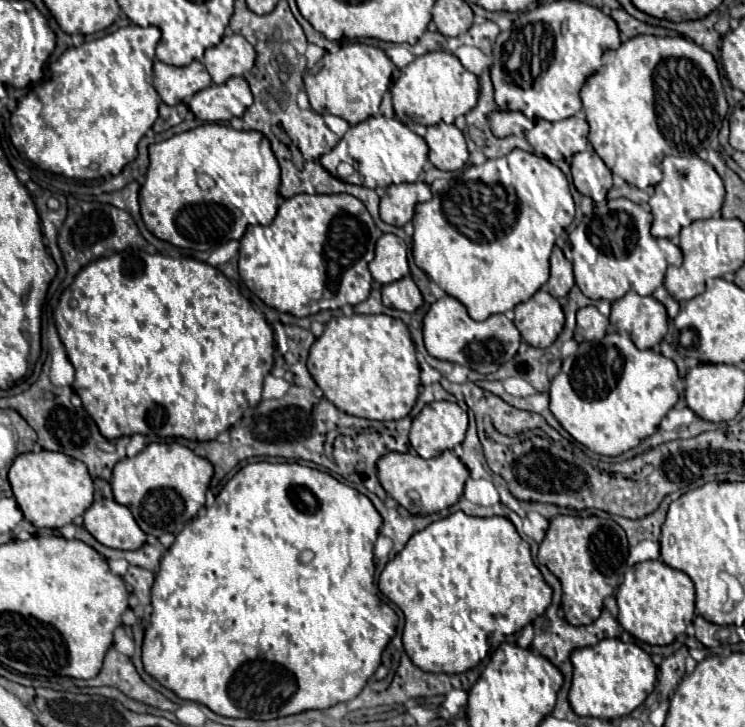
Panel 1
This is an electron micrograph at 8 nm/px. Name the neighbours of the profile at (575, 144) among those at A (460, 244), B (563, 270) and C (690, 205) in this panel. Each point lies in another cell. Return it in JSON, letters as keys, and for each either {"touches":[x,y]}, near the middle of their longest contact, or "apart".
{"A":{"touches":[545,157]},"B":"apart","C":"apart"}

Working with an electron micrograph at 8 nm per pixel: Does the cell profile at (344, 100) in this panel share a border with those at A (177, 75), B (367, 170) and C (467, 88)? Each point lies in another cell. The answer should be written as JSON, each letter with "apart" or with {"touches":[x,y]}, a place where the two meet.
{"A":"apart","B":{"touches":[364,119]},"C":{"touches":[392,80]}}

